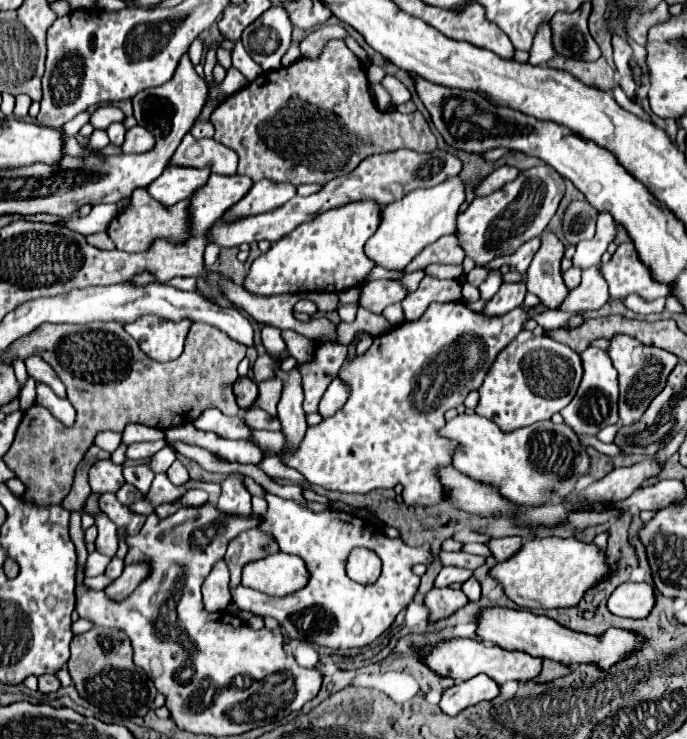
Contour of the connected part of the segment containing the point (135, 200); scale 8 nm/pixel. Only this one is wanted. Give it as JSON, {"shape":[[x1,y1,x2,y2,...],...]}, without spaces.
{"shape":[[136,189,132,193,132,203,126,211,118,213,116,219,110,223,108,227,108,235,110,239,116,243,116,249,126,251,126,253,140,253,144,249,148,249,148,245,158,239,158,237,168,237,172,241,184,241,188,237,188,201,180,201,176,205,164,207,160,201,152,199,144,189]]}

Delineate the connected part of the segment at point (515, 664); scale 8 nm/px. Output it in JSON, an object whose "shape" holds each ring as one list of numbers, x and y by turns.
{"shape":[[450,639,450,641,438,643,434,647,434,651,430,651,428,655,422,655,422,659,438,675,448,675,456,681,466,681,478,673,486,673,498,685,502,685,510,679,530,681,530,679,538,677,540,669,542,669,542,661,536,657,530,657,528,653,506,651,506,649,500,649,498,645,486,645,482,641,472,641,472,639]]}

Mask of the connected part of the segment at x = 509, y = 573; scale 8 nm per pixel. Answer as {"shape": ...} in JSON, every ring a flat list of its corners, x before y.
{"shape":[[536,537,524,541,522,547,510,559,496,563,490,569,490,577,496,579,506,597,522,609,556,609,574,607,582,599,584,591,592,583,600,581,608,573,604,555,598,547,582,543,574,537]]}

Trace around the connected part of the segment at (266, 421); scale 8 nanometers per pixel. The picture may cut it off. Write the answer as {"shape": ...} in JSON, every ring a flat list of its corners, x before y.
{"shape":[[248,407,242,413,242,419,250,429,266,429,266,431,278,431,280,429,278,419,270,417,266,411,262,411,258,407]]}

